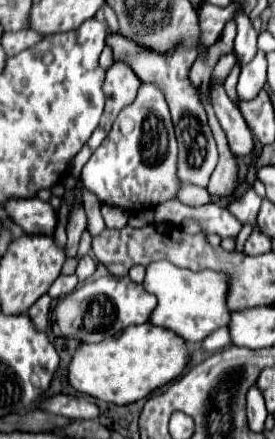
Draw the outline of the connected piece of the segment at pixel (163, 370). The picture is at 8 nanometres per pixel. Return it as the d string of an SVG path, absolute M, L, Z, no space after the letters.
M146 322L122 330L116 338L104 338L96 344L80 344L68 366L68 380L78 392L92 398L112 404L132 404L174 382L188 362L190 352L186 340L166 328Z

